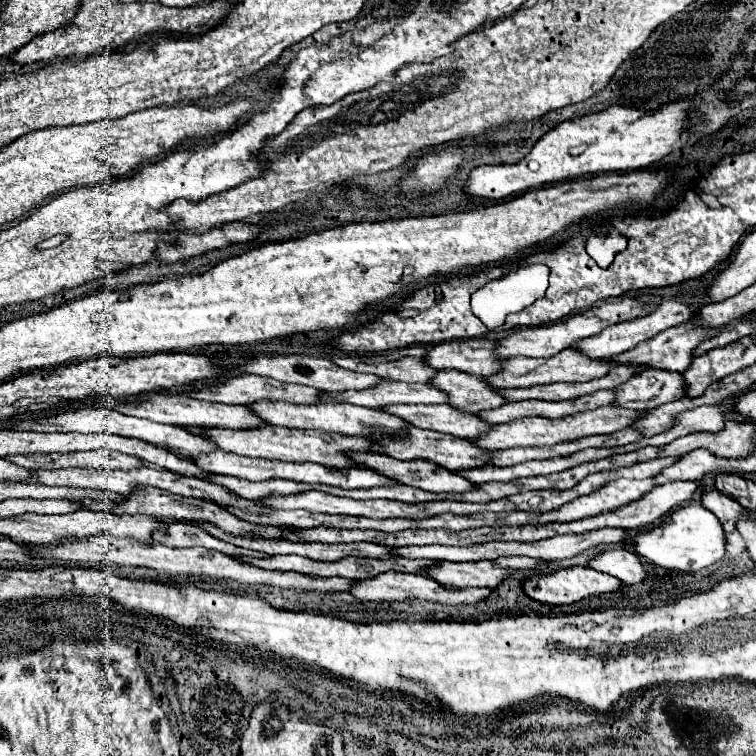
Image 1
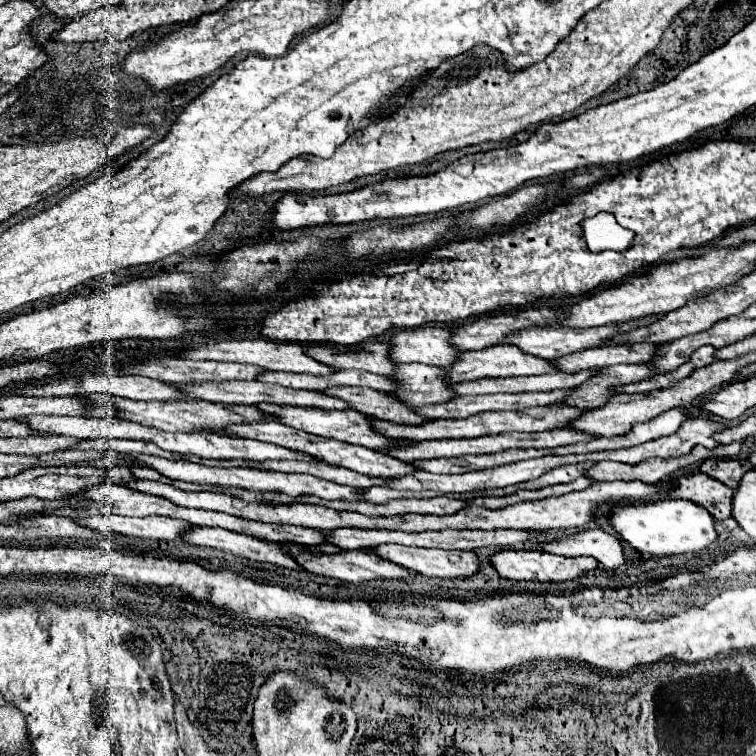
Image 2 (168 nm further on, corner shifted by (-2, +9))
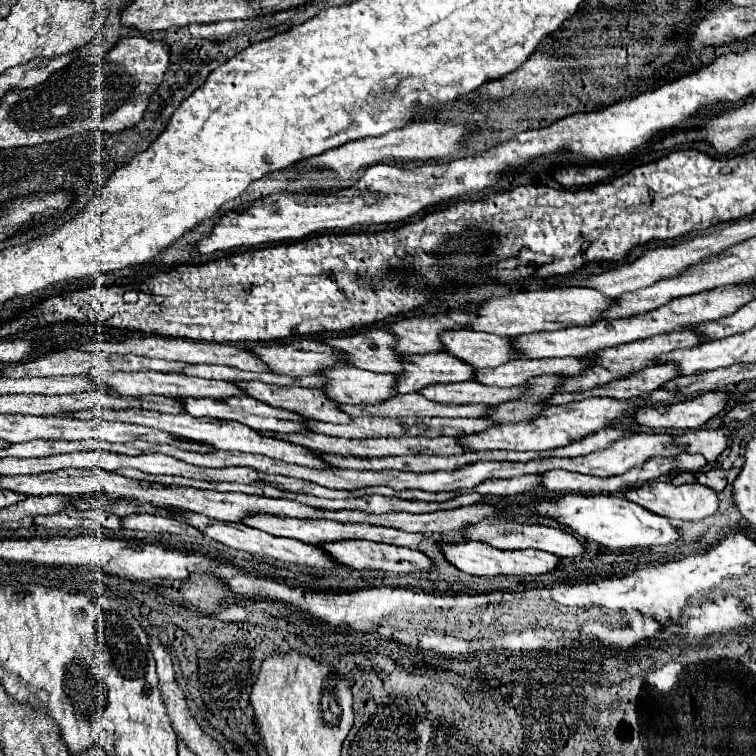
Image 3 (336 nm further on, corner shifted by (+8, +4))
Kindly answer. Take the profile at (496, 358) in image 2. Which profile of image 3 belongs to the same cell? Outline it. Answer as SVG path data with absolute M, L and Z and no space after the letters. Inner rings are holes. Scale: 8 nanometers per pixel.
M436 352L436 354L402 354L404 362L408 362L408 366L404 366L404 370L400 374L396 374L396 392L406 394L406 392L420 392L424 386L428 384L450 384L450 382L466 382L466 380L474 380L474 368L468 366L466 362L454 358L448 352Z

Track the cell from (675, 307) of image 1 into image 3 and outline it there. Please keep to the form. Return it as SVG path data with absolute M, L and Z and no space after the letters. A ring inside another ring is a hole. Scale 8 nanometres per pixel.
M452 330L440 336L444 352L468 362L474 368L496 368L512 358L520 358L512 348L508 338L496 334L472 332L472 330Z

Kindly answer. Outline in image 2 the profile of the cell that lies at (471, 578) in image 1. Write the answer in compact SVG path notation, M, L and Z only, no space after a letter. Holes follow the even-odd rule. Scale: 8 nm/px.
M378 545L374 551L396 565L428 577L464 579L480 571L480 557L474 551L442 551L404 545Z

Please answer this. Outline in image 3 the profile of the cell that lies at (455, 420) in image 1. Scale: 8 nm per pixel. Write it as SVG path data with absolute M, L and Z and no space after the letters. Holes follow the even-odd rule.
M234 382L234 384L238 384L250 398L256 398L258 402L296 412L304 418L332 424L348 424L352 420L348 414L342 414L336 408L336 402L324 398L324 394L314 388L274 386L264 382Z

